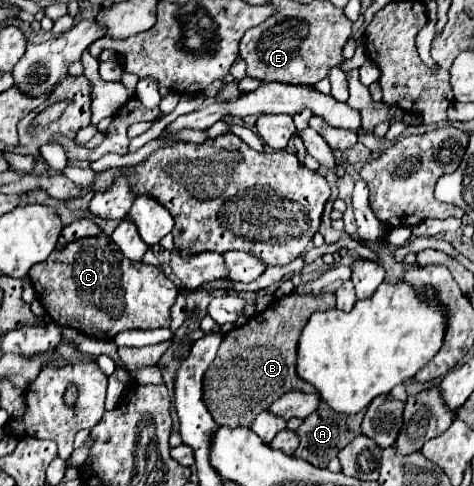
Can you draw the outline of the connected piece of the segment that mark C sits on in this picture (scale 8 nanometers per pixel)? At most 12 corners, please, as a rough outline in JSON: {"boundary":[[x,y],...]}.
{"boundary":[[104,235],[28,275],[56,325],[170,327],[178,287]]}

